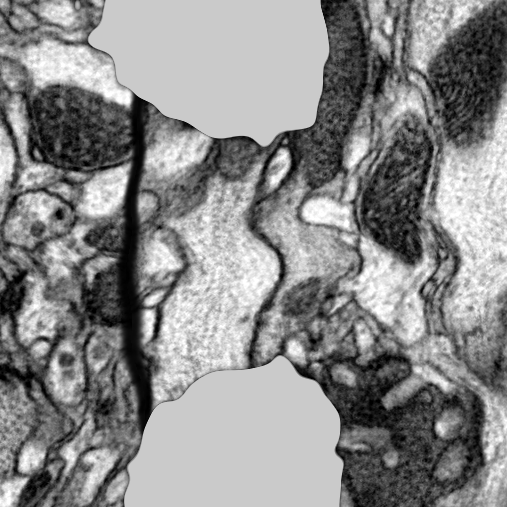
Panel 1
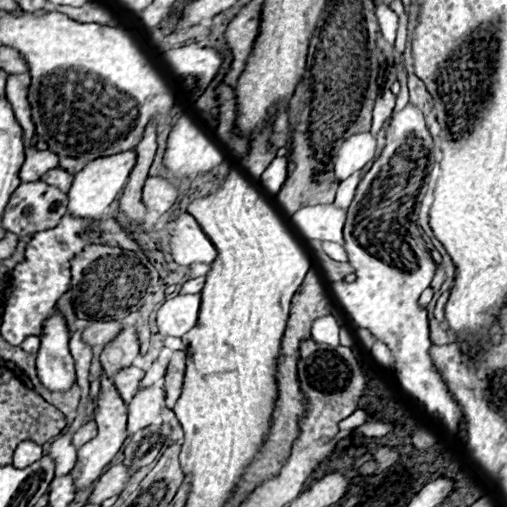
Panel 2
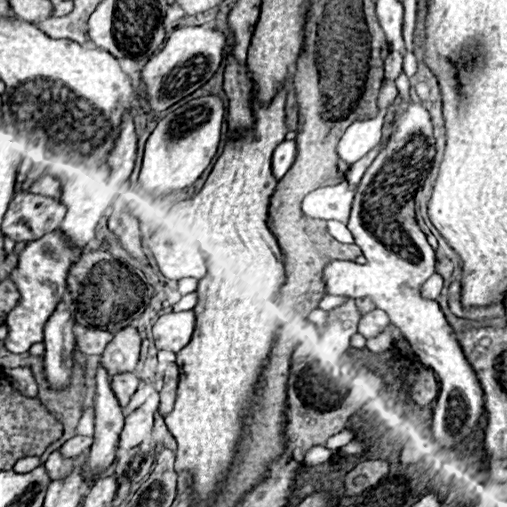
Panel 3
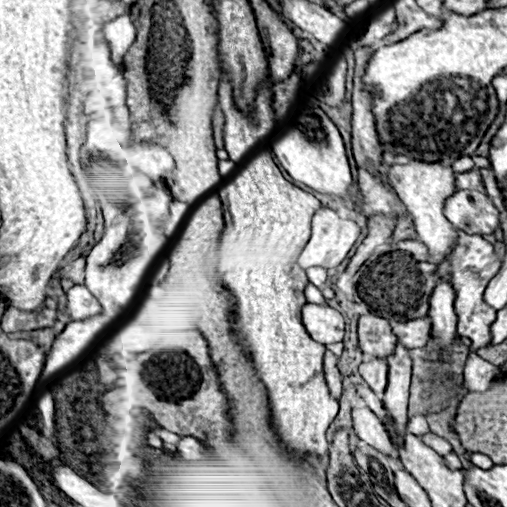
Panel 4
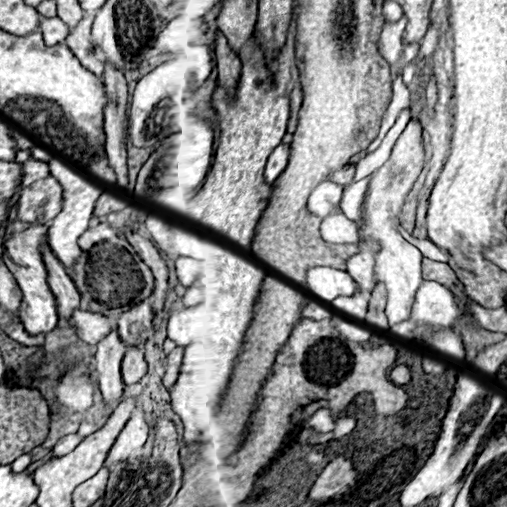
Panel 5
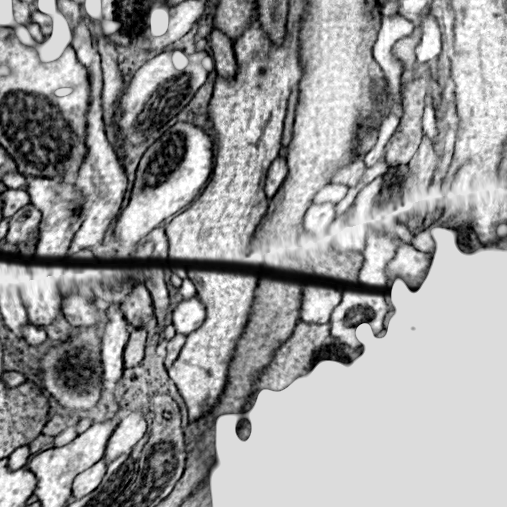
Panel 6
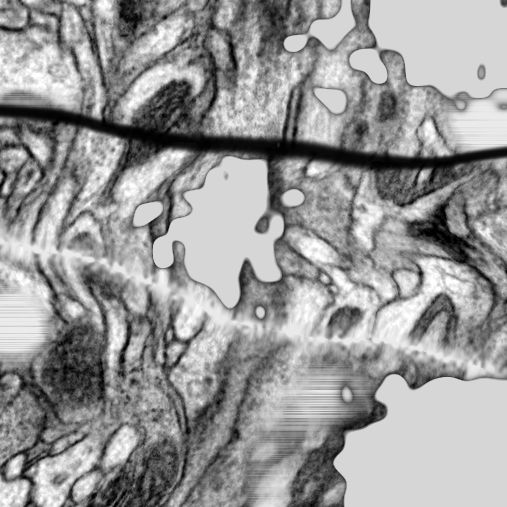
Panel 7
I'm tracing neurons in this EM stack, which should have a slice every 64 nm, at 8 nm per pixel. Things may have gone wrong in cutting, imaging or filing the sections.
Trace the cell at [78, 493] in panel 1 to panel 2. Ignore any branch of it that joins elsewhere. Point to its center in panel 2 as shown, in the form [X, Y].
[96, 455]

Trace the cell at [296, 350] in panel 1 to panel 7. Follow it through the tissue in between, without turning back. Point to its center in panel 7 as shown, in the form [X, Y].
[302, 302]

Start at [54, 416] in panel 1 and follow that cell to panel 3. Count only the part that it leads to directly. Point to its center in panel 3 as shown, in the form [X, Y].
[27, 464]

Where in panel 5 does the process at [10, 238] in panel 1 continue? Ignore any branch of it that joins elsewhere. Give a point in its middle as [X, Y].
[39, 204]

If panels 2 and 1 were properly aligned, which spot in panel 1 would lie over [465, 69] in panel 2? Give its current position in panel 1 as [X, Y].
[467, 62]

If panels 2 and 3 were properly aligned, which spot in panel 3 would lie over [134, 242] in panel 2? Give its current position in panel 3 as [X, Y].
[129, 254]

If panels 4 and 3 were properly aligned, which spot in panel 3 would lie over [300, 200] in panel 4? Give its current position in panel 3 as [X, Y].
[186, 206]

